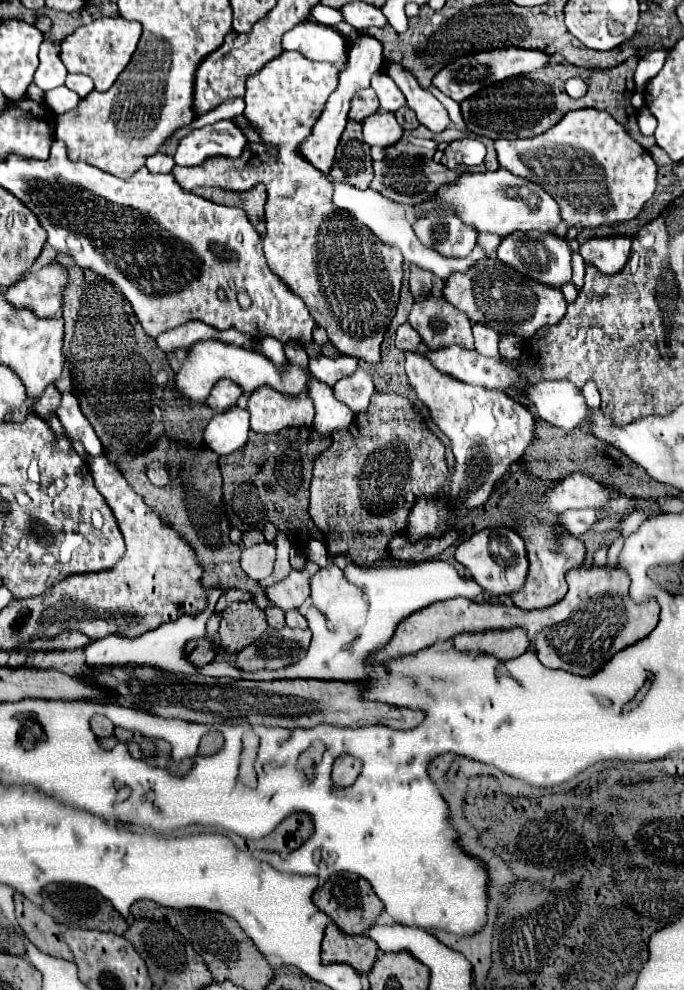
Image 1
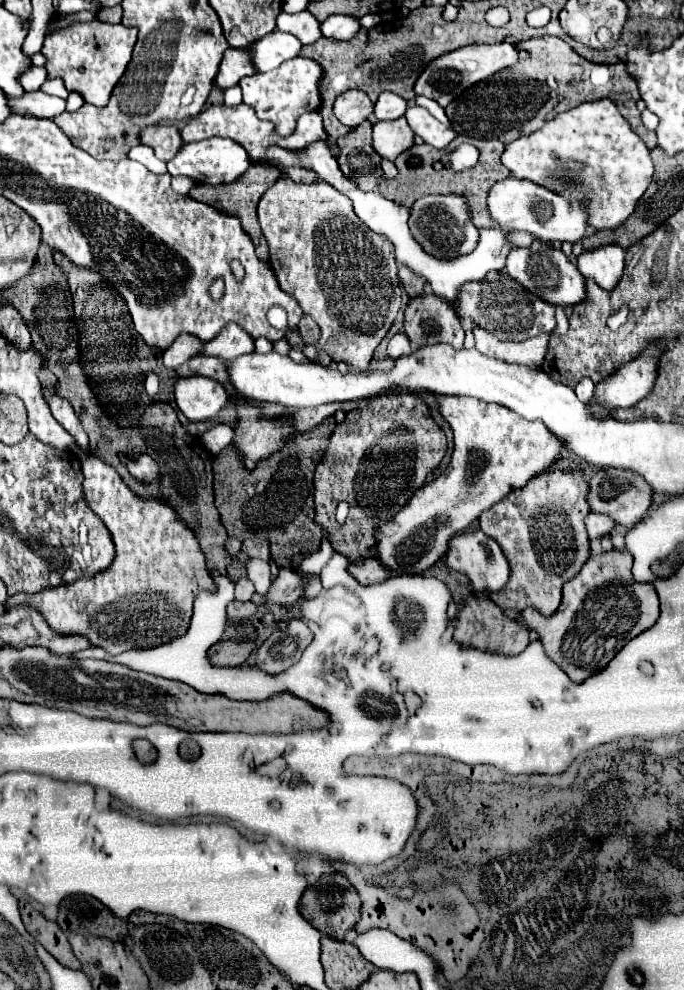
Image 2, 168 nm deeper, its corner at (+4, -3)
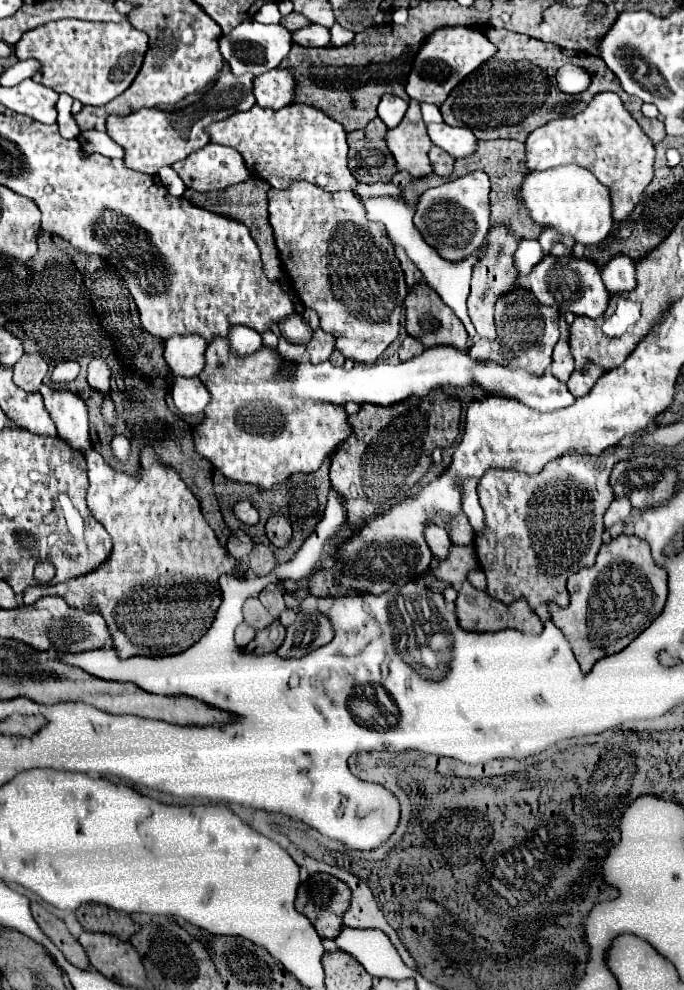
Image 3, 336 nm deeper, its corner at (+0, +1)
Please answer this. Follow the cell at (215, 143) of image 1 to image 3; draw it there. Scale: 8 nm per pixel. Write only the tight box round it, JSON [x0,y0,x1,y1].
[173,142,251,192]

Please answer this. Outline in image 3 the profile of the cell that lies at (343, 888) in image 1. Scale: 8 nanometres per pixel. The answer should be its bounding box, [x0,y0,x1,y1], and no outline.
[295,874,351,938]

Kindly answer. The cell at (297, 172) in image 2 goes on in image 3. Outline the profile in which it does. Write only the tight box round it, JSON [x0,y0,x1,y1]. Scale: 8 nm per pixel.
[207,104,359,192]

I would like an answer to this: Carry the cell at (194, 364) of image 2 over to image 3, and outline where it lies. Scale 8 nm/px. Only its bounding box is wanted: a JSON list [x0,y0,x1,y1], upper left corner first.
[193,338,353,488]

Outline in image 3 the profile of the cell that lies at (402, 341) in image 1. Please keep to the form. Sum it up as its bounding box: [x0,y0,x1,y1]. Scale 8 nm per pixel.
[399,336,425,362]

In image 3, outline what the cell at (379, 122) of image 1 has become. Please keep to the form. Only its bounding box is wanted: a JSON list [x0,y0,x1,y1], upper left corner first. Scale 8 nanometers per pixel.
[387,100,433,178]

